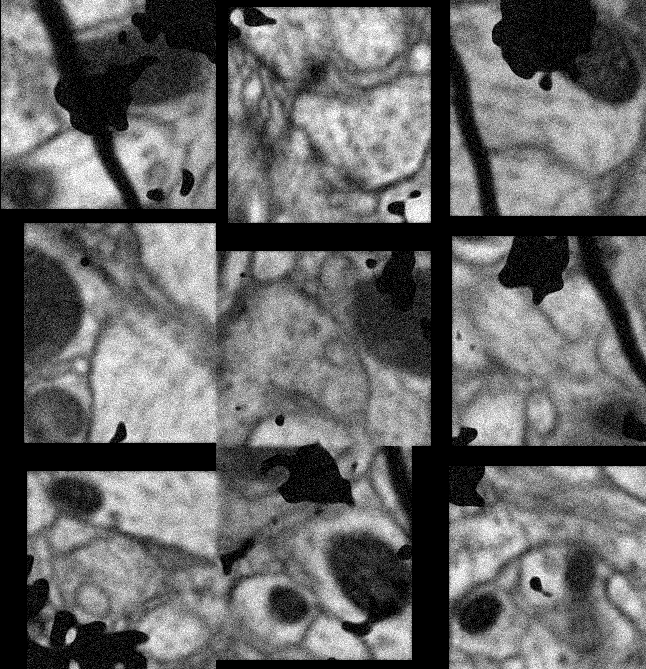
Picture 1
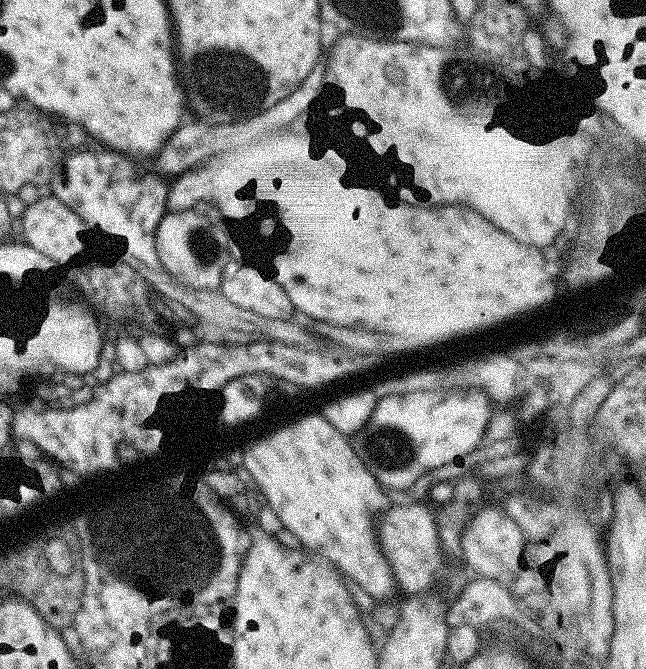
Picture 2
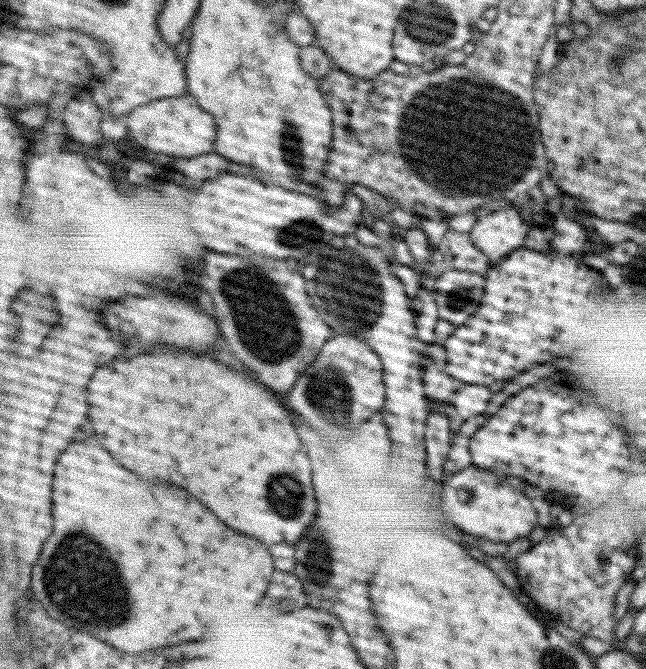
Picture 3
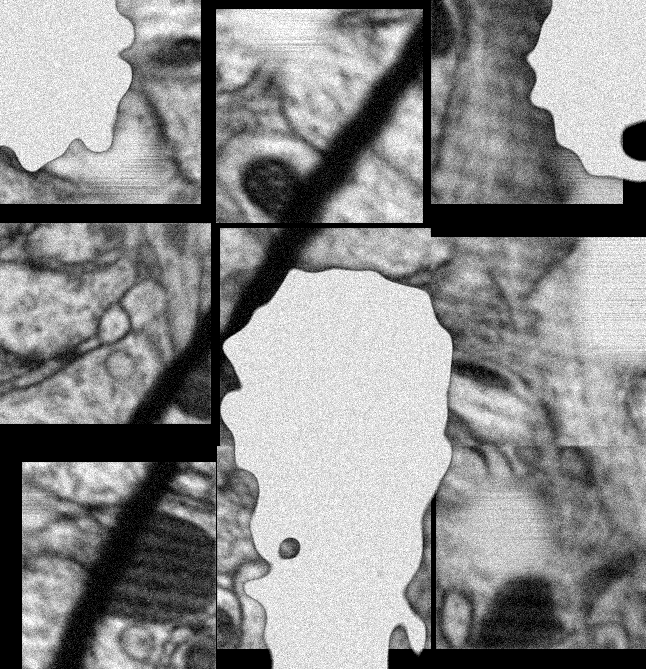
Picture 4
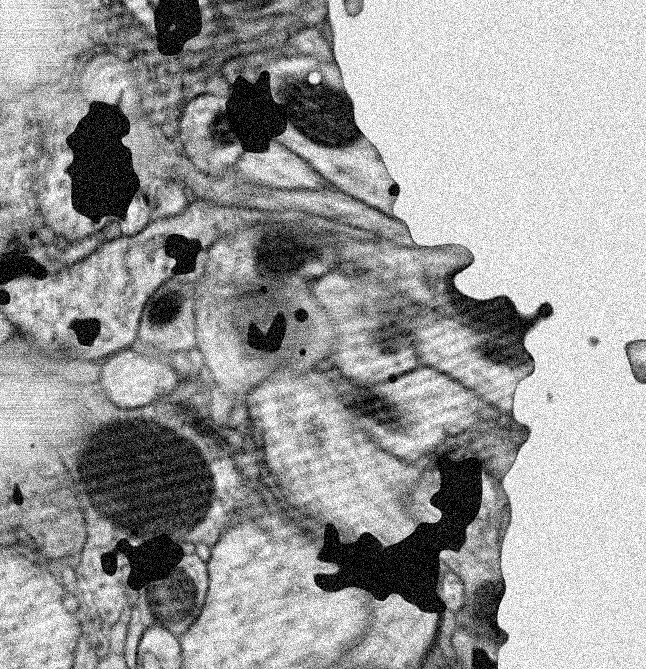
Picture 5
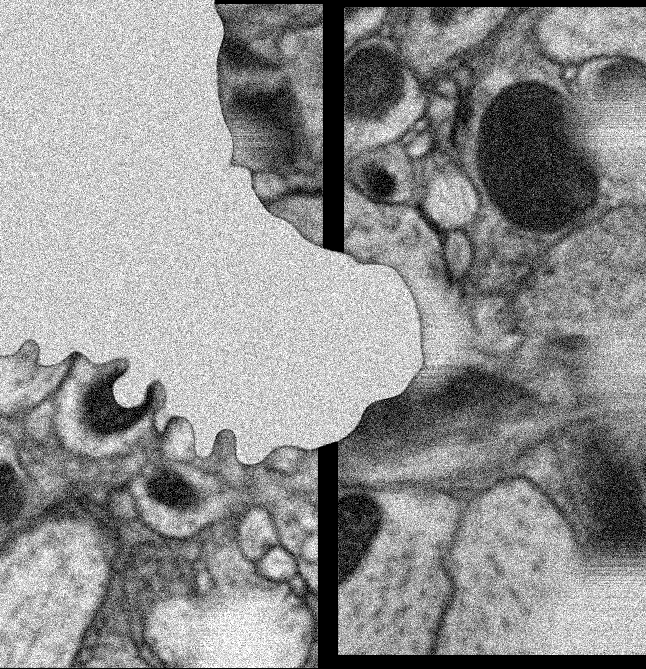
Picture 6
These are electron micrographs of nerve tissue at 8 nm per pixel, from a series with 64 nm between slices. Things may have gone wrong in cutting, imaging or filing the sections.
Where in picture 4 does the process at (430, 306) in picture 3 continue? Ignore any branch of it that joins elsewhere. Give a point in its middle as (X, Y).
(148, 307)

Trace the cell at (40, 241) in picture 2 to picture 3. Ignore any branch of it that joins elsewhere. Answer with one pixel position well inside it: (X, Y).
(479, 503)

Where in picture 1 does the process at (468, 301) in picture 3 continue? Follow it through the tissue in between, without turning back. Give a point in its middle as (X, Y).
(487, 626)

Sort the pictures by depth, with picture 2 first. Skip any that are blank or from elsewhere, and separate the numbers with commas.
2, 1, 5, 6, 4, 3

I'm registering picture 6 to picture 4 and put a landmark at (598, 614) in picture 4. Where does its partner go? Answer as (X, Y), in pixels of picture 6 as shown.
(269, 55)

